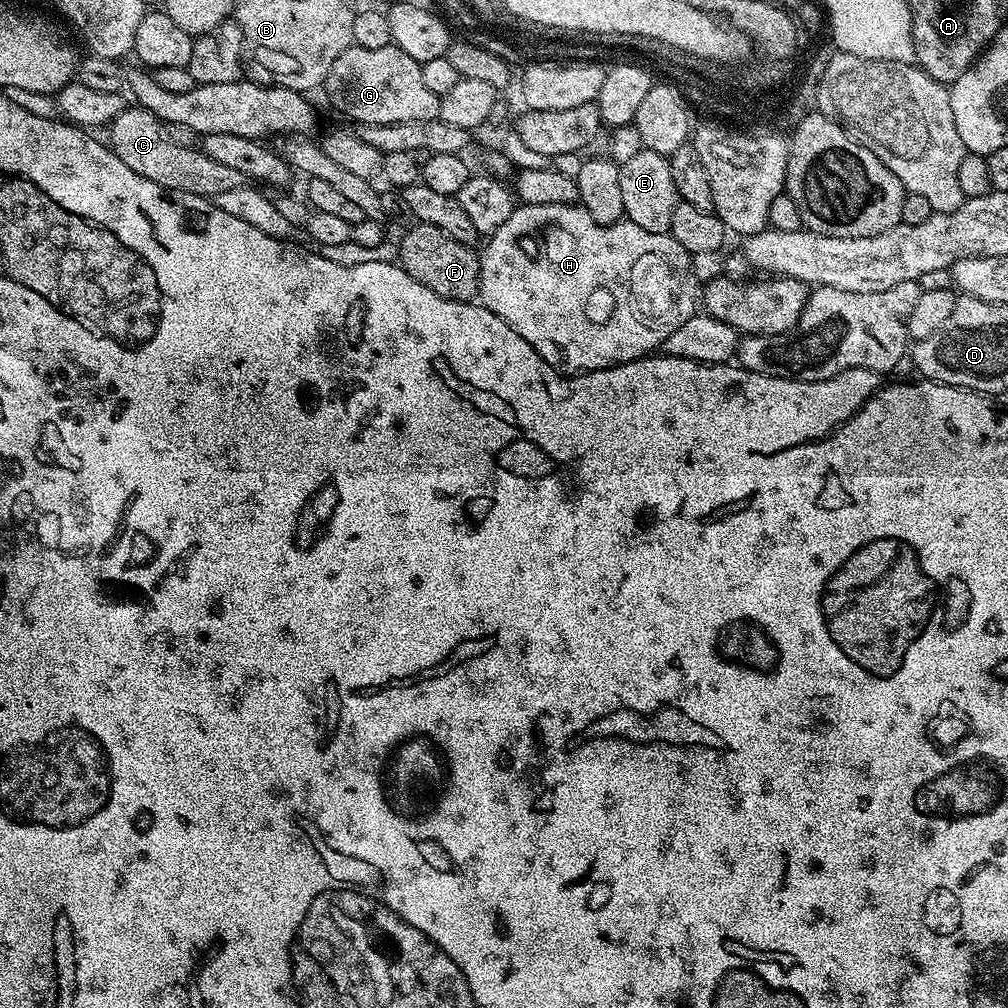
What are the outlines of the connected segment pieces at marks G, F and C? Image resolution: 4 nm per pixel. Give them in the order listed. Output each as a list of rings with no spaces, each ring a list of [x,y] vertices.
[[[393,43],[382,46],[382,50],[347,48],[334,59],[322,92],[342,115],[349,116],[356,124],[418,122],[435,120],[440,115],[440,98],[430,94],[420,64]]]
[[[421,224],[411,225],[413,228],[398,240],[398,263],[422,286],[434,290],[447,300],[472,302],[480,291],[480,257],[475,247],[450,238],[438,226]]]
[[[125,107],[124,112],[107,125],[107,132],[106,140],[113,154],[122,158],[122,162],[126,162],[126,166],[130,166],[134,174],[142,174],[150,178],[150,182],[158,182],[158,186],[163,188],[215,198],[226,194],[226,190],[245,187],[245,176],[238,170],[214,162],[214,158],[207,156],[199,147],[179,144],[175,135],[170,134],[169,129],[145,108]]]

